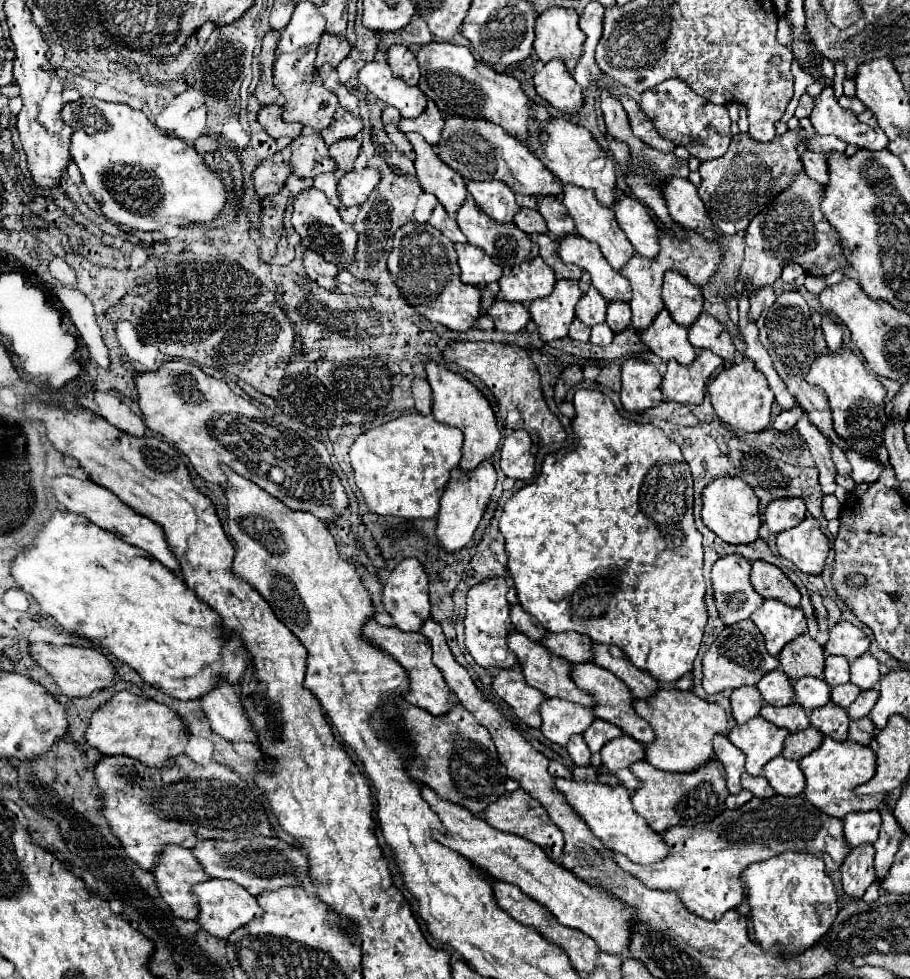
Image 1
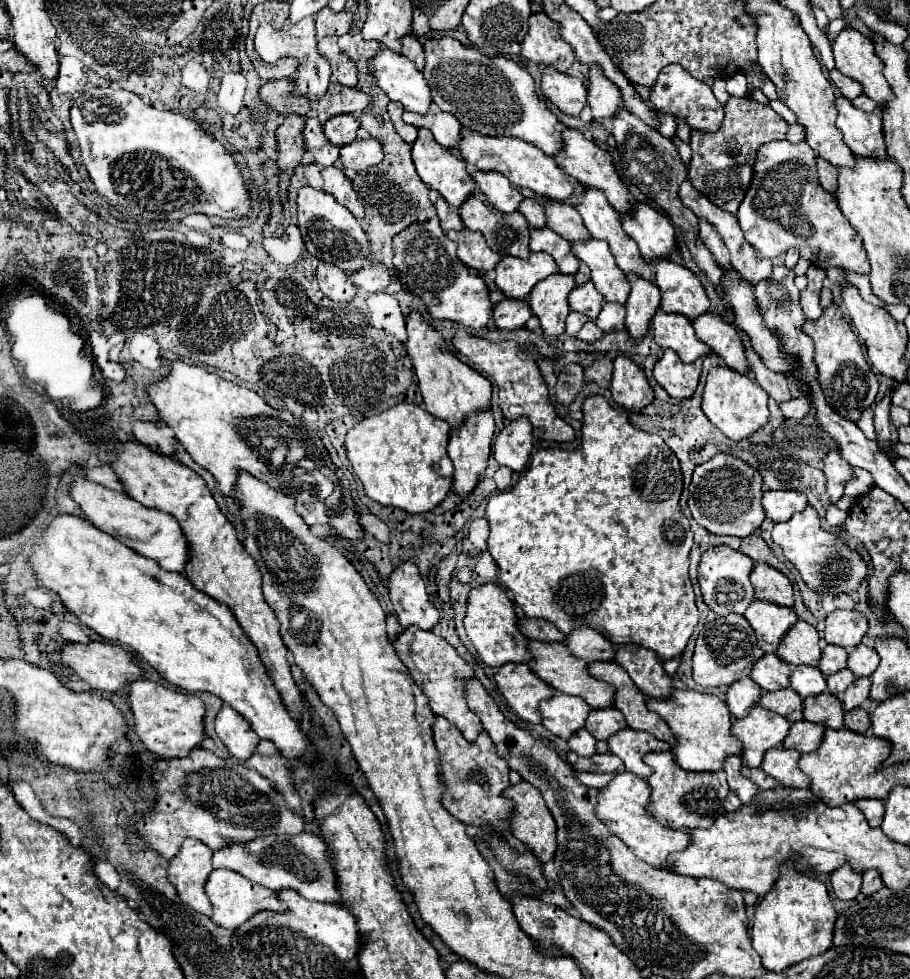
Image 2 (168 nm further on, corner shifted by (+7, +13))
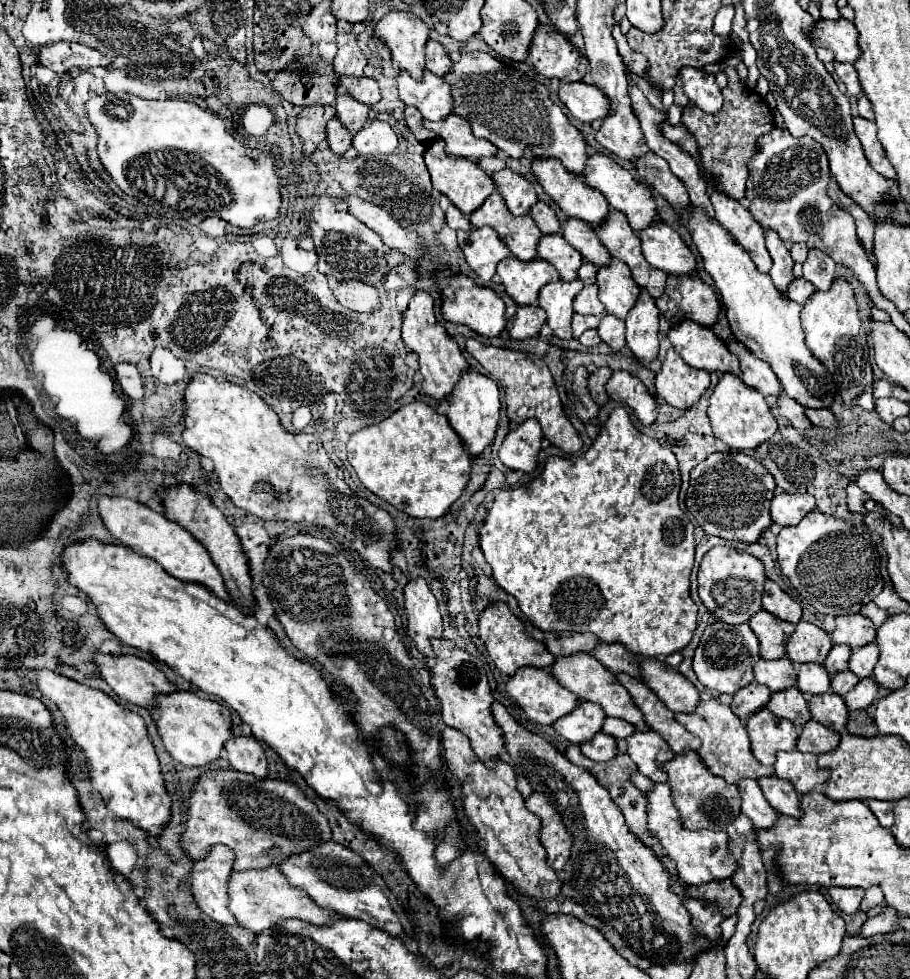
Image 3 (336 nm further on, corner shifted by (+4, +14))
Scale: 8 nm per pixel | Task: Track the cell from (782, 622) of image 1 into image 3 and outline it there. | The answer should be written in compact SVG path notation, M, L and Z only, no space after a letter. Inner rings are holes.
M761 609L749 619L749 625L759 637L759 653L763 659L785 657L787 639L795 631L793 623L781 621L779 617L773 617L769 611Z

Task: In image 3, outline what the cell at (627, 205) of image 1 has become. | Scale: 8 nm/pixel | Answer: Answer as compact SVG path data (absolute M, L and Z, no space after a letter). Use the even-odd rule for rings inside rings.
M655 219L649 227L637 231L637 235L643 243L643 255L653 267L667 273L691 273L695 269L695 255L665 221Z

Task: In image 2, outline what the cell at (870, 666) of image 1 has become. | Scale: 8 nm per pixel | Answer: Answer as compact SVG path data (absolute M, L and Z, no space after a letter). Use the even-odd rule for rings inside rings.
M860 644L858 648L852 648L848 652L848 668L856 674L856 676L870 676L876 668L878 668L878 654L874 648L868 648L864 644Z

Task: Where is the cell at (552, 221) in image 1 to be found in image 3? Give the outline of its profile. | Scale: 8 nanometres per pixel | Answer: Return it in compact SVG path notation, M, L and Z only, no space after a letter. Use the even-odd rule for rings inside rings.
M569 217L565 223L561 223L561 233L567 239L567 243L573 245L587 261L595 263L597 267L609 263L609 253L603 247L603 243L597 239L589 223Z

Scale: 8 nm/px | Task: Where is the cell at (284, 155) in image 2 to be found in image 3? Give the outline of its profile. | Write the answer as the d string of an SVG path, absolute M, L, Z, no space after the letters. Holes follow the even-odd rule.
M313 105L313 107L305 107L299 113L295 133L299 135L299 139L303 143L303 157L309 157L317 149L317 145L325 139L325 125L333 117L335 117L333 105L329 105L329 107Z

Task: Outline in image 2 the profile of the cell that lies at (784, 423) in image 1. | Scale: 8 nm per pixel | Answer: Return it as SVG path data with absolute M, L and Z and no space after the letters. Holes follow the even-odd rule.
M800 396L800 398L794 398L794 400L790 400L790 402L782 402L780 408L782 408L782 412L784 412L786 418L796 418L796 420L800 420L800 418L804 418L804 416L810 414L812 402L810 402L808 398Z

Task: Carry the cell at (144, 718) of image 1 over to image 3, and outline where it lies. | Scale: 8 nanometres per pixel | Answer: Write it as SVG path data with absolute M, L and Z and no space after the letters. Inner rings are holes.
M191 691L157 695L155 705L151 707L151 717L157 725L157 733L167 753L185 767L203 767L207 763L213 763L221 755L225 741L233 737L229 731L231 727L229 709L217 701L203 699Z

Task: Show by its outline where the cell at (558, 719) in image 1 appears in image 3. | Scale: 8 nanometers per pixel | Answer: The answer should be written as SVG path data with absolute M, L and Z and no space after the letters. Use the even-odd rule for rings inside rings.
M579 701L573 713L567 713L565 717L553 723L553 729L569 743L581 745L583 741L589 741L597 731L601 731L603 719L605 713L599 705L593 705L589 701Z

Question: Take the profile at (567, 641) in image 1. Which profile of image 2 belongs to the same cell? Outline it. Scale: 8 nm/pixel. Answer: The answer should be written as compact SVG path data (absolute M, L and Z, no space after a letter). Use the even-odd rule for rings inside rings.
M574 628L566 638L566 646L570 652L588 664L592 662L614 662L614 644L606 640L602 634L590 628Z

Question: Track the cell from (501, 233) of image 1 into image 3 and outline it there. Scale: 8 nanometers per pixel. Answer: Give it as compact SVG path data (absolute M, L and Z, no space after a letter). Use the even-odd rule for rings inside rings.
M493 191L485 203L469 215L473 227L493 227L503 243L511 249L511 253L521 261L531 261L537 257L537 243L541 239L541 231L531 219L531 215L513 217L505 207L503 197Z

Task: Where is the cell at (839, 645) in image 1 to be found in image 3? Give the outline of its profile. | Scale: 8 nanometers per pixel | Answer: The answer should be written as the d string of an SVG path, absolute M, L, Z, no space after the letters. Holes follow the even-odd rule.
M853 613L853 615L839 615L835 621L837 627L831 633L833 643L845 643L851 649L857 649L875 641L877 629L869 617L863 617L861 613Z

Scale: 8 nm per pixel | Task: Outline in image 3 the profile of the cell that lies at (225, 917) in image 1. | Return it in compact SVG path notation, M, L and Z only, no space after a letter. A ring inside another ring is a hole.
M277 867L231 873L227 893L229 893L229 911L235 915L237 925L253 933L261 933L271 925L279 925L283 919L291 919L291 917L315 925L325 925L329 921L329 915L333 913L329 909L317 907L307 893L291 887Z

